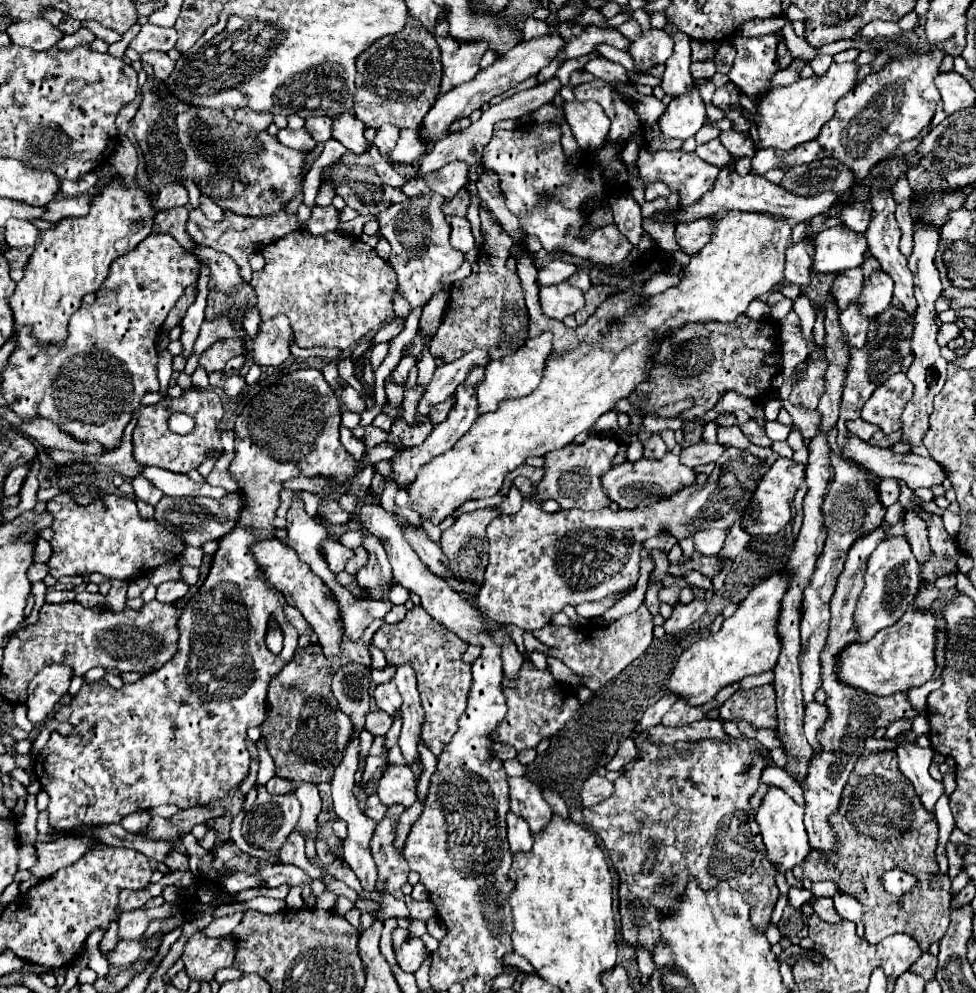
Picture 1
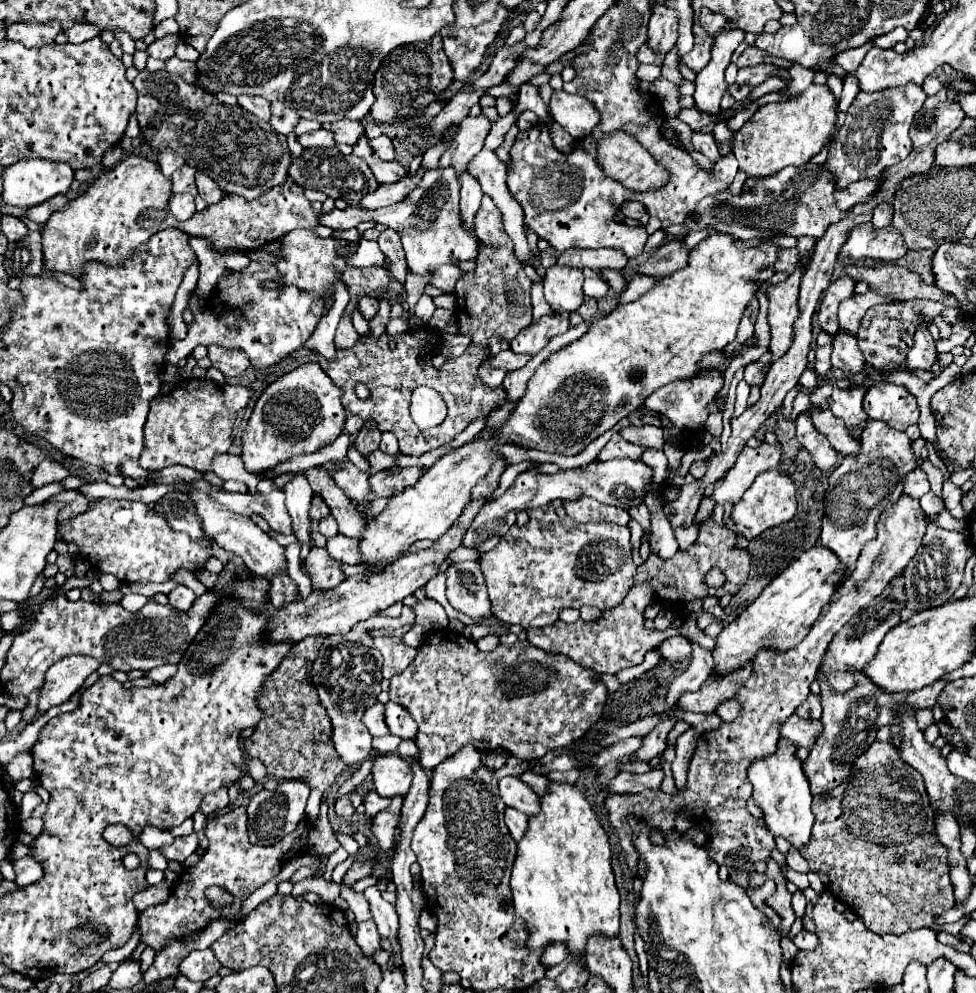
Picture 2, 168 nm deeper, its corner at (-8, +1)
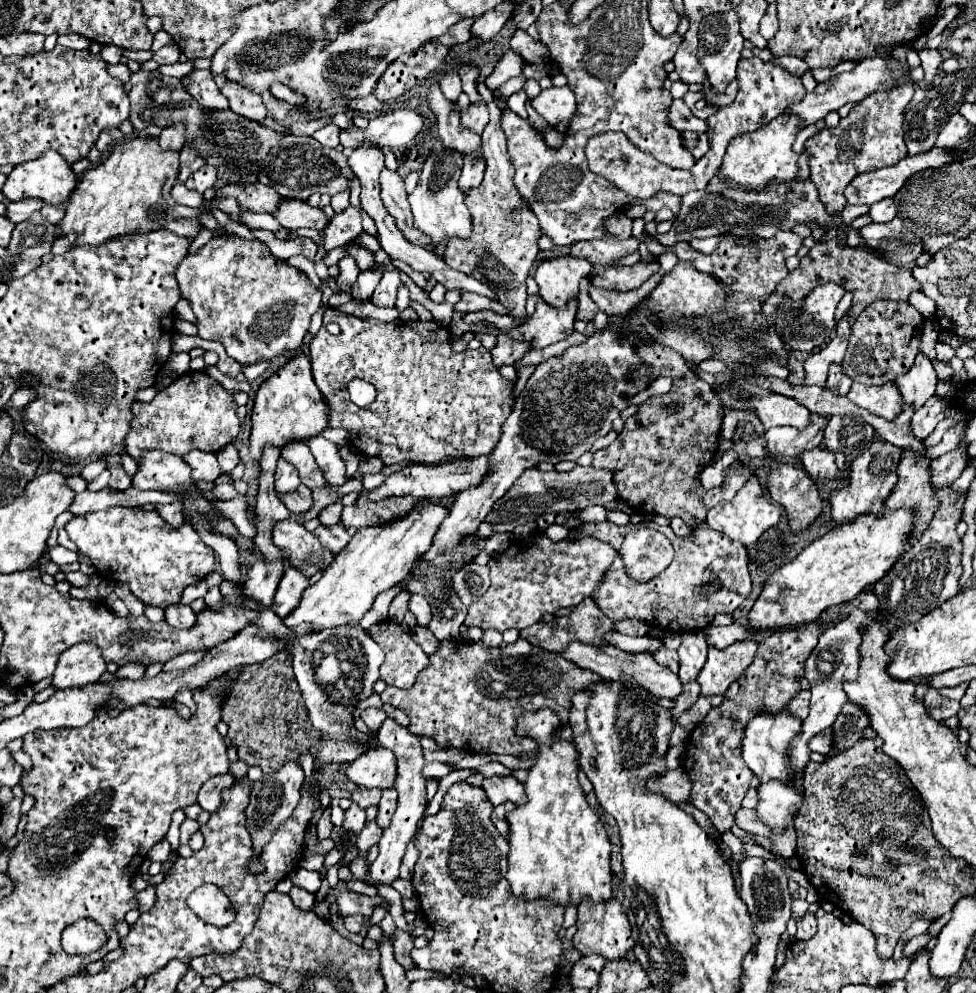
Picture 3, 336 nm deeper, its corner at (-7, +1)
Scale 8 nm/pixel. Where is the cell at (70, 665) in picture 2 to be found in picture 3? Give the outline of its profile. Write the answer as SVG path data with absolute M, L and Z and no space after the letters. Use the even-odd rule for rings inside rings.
M91 643L73 645L61 653L51 685L55 689L85 687L89 683L97 683L105 671L107 665L97 647L91 647Z

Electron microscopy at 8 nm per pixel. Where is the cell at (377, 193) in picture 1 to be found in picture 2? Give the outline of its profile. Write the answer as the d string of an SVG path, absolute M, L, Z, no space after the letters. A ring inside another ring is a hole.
M336 147L332 149L304 149L300 157L292 157L288 177L302 189L316 189L326 193L332 199L346 199L348 203L358 203L362 195L374 191L378 187L378 181L374 179L370 167L364 163L364 159L356 155L344 157Z

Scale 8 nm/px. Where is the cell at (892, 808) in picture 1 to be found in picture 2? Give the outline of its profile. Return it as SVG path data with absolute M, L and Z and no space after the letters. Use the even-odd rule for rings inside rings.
M874 741L856 761L850 779L830 795L816 795L812 801L814 829L808 847L802 847L810 871L820 877L826 891L846 903L874 933L906 933L910 929L934 929L934 917L954 907L948 851L934 835L934 809L924 789L922 775L904 763L892 743Z

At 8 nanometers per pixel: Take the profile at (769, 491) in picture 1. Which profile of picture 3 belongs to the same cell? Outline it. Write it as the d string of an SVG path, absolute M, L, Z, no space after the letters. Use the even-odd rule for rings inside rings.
M753 475L747 485L743 485L739 489L739 493L733 497L733 501L723 501L723 503L717 503L715 507L711 507L711 511L707 513L707 523L719 531L719 533L725 533L729 539L733 541L739 541L743 545L751 545L755 543L769 527L777 525L777 521L781 519L781 507L775 505L767 493L765 493L765 487L759 485L759 479Z

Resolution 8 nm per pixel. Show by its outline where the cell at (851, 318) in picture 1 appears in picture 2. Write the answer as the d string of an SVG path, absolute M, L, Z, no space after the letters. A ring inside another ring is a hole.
M838 333L834 337L832 367L842 369L844 373L862 373L864 371L864 355L856 345L856 337L846 335L846 333Z

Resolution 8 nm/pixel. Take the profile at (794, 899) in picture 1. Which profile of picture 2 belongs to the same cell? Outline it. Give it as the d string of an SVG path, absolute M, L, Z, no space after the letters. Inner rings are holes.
M796 891L792 895L792 909L794 909L796 919L802 919L804 917L804 913L806 913L806 899L804 899L804 895L800 891Z

